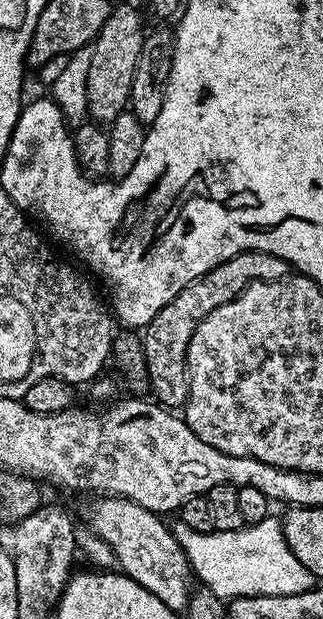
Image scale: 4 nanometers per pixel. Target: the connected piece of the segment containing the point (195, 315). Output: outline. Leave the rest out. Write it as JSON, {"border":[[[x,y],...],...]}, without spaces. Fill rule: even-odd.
{"border":[[[249,249],[245,253],[226,259],[209,273],[202,274],[186,287],[182,287],[182,291],[178,291],[178,295],[174,295],[174,299],[170,299],[170,303],[166,303],[166,307],[162,307],[162,311],[158,311],[158,315],[154,315],[154,319],[150,319],[150,323],[142,330],[145,370],[148,373],[148,389],[151,396],[169,411],[183,410],[184,404],[188,401],[188,348],[198,323],[202,323],[202,319],[206,319],[210,311],[222,307],[222,303],[230,303],[230,299],[237,297],[243,289],[250,287],[255,281],[280,281],[283,277],[289,276],[289,273],[288,262],[278,259],[278,255],[270,255],[268,251]]]}

